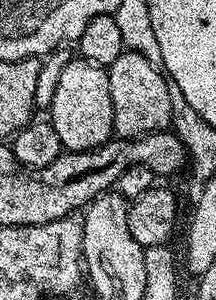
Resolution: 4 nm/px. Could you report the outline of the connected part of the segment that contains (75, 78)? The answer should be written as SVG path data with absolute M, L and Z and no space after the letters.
M74 60L63 68L59 76L59 84L55 88L55 96L47 107L48 121L53 123L55 132L59 132L59 140L66 151L93 150L104 142L114 137L113 133L113 109L111 108L111 84L108 73L102 67L93 62Z

